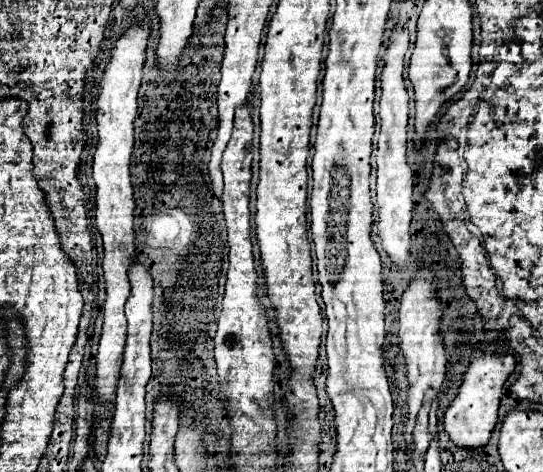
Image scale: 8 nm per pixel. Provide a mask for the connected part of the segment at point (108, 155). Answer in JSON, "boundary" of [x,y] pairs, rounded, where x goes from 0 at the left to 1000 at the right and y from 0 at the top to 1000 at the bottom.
{"boundary":[[[271,36],[256,53],[241,53],[230,70],[223,70],[204,104],[201,129],[193,138],[190,163],[182,167],[179,189],[179,311],[171,328],[171,383],[179,396],[175,409],[175,481],[190,502],[190,587],[193,587],[193,612],[197,629],[190,642],[190,706],[182,722],[182,748],[179,748],[179,807],[175,807],[175,833],[182,854],[193,867],[208,867],[208,841],[212,820],[223,786],[223,752],[230,735],[230,697],[234,697],[234,672],[230,672],[230,638],[238,629],[238,591],[234,570],[241,553],[249,549],[249,489],[245,489],[245,447],[249,447],[249,422],[245,422],[245,392],[238,371],[241,350],[241,320],[245,320],[245,256],[252,244],[252,193],[260,176],[260,146],[267,133],[267,104],[278,74],[278,57]]]}

